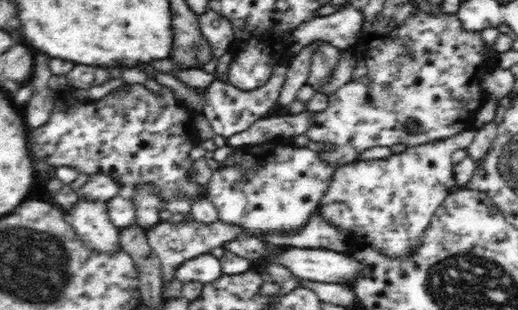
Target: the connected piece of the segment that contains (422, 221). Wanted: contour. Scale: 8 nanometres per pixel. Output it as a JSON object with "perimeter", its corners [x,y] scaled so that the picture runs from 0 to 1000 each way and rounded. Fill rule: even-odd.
{"perimeter":[[[905,413],[859,452],[790,471],[780,490],[757,494],[741,513],[689,516],[656,532],[647,545],[633,616],[618,645],[612,674],[635,723],[685,755],[695,777],[720,794],[732,816],[751,832],[782,832],[815,787],[813,761],[828,735],[828,716],[840,697],[844,671],[851,665],[859,635],[882,606],[871,503],[880,484],[900,481],[913,458],[915,439],[917,416]]]}

